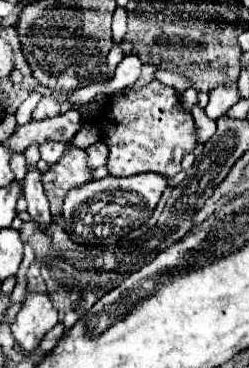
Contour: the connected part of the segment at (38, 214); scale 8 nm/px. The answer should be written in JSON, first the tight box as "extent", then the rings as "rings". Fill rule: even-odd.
{"extent":[22,169,54,231],"rings":[[[30,169],[26,173],[26,179],[22,181],[24,187],[24,195],[28,201],[28,213],[32,217],[32,221],[40,227],[40,231],[48,231],[48,227],[54,223],[54,217],[50,213],[48,207],[48,199],[44,195],[42,183],[40,183],[40,171],[38,169]]]}

